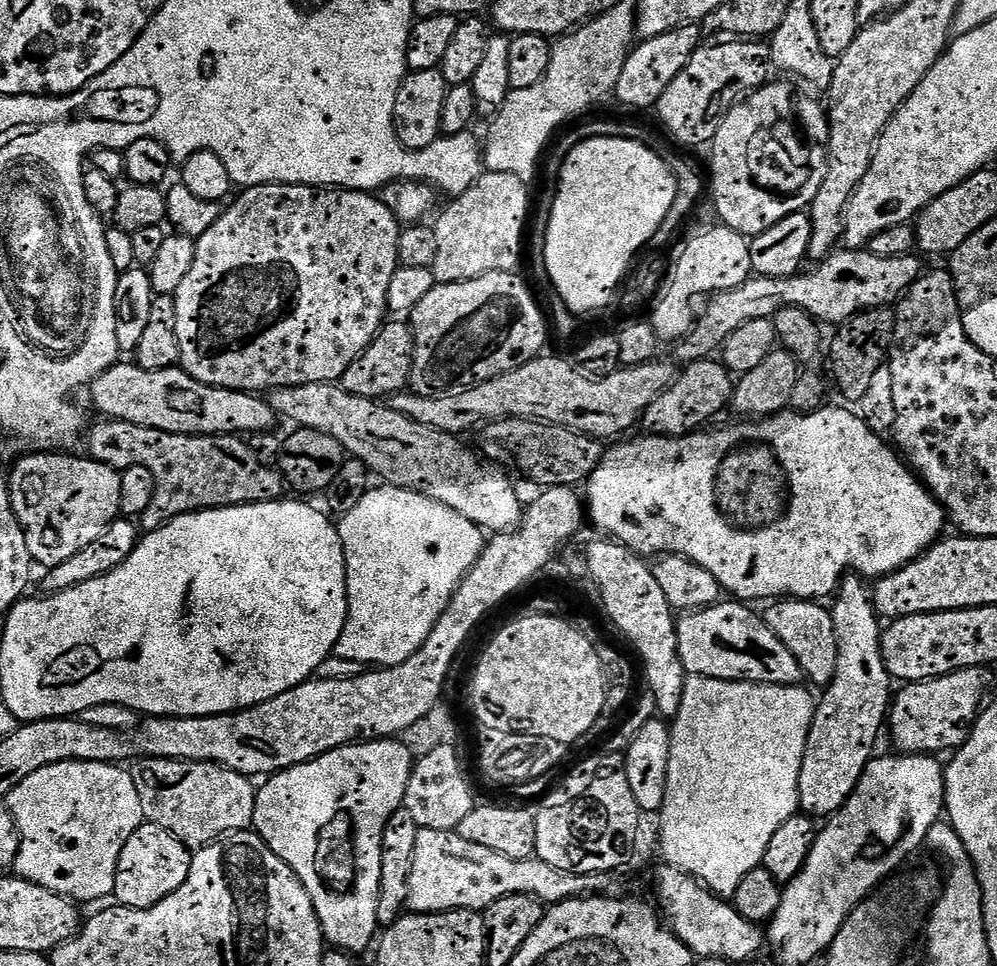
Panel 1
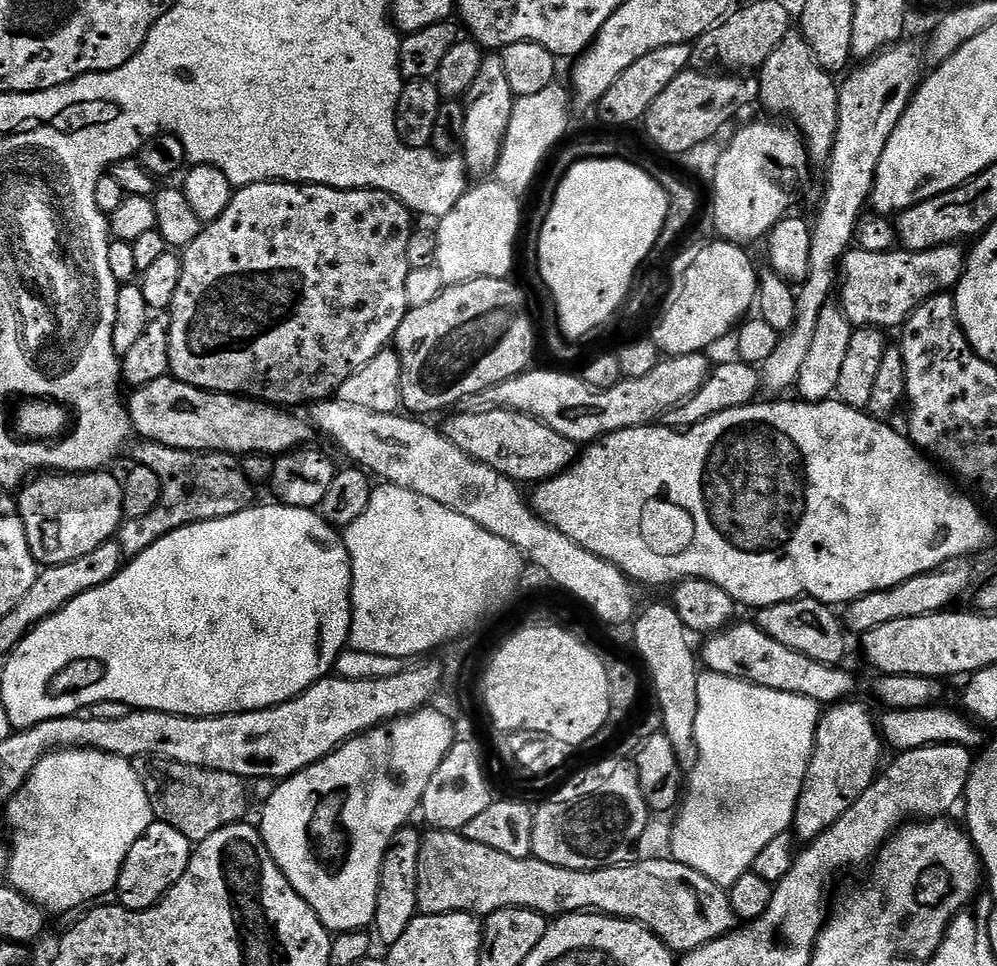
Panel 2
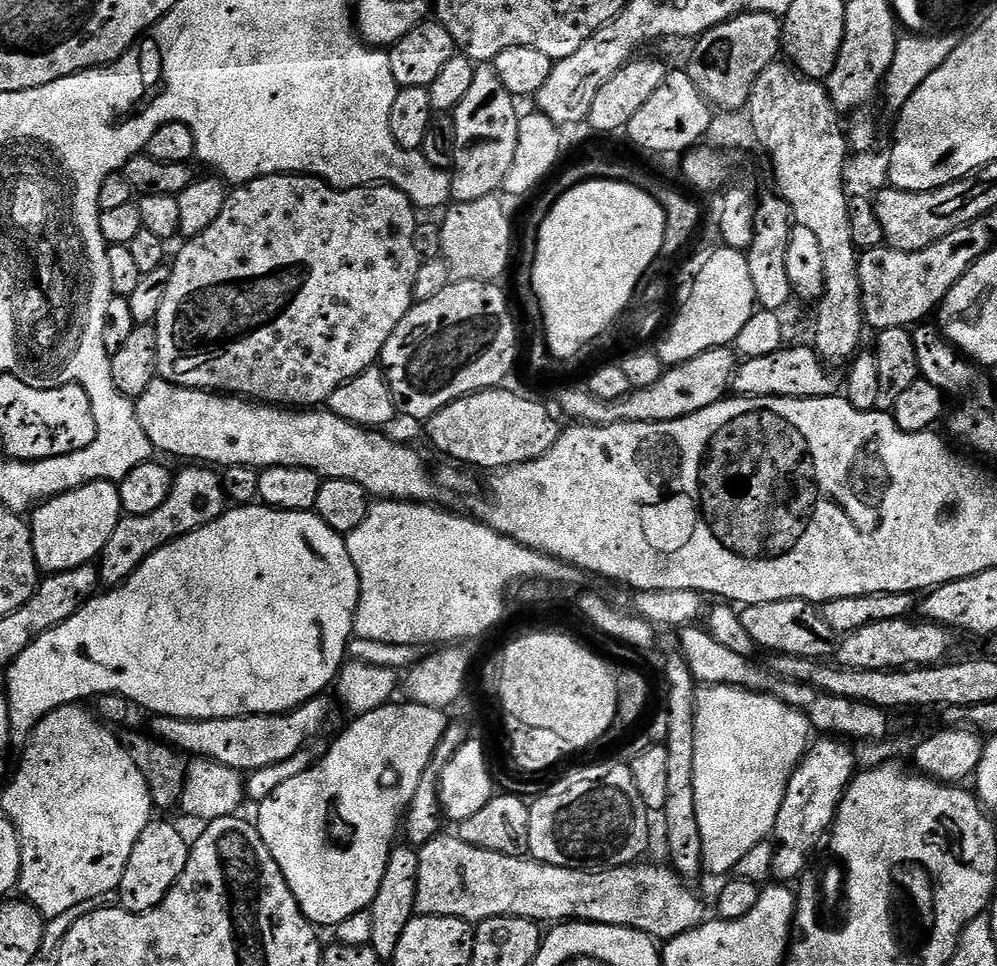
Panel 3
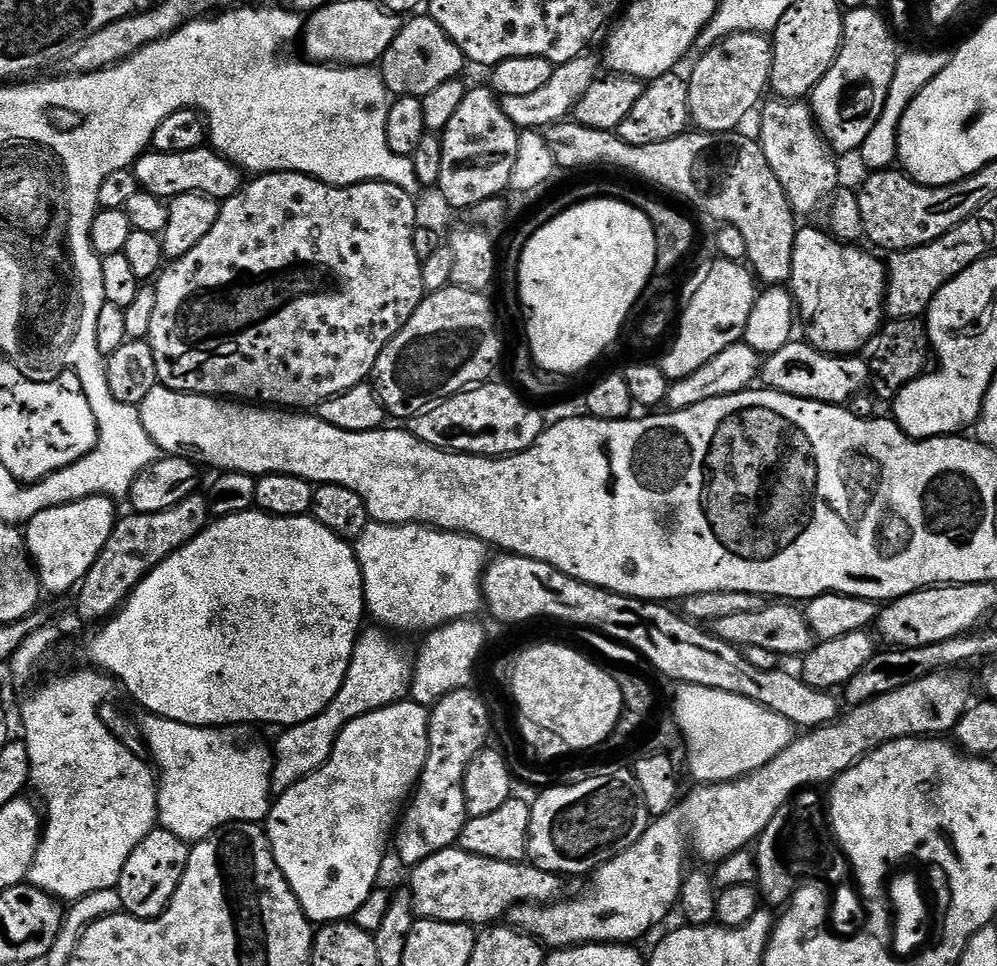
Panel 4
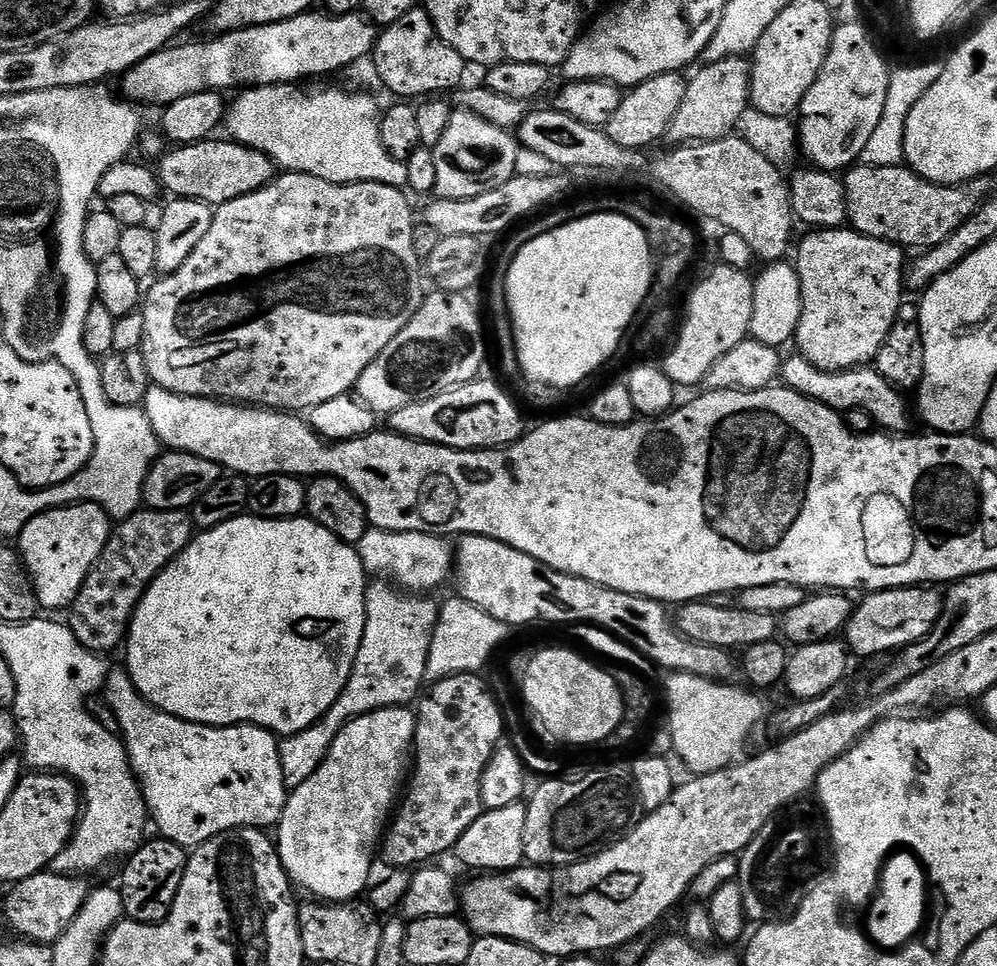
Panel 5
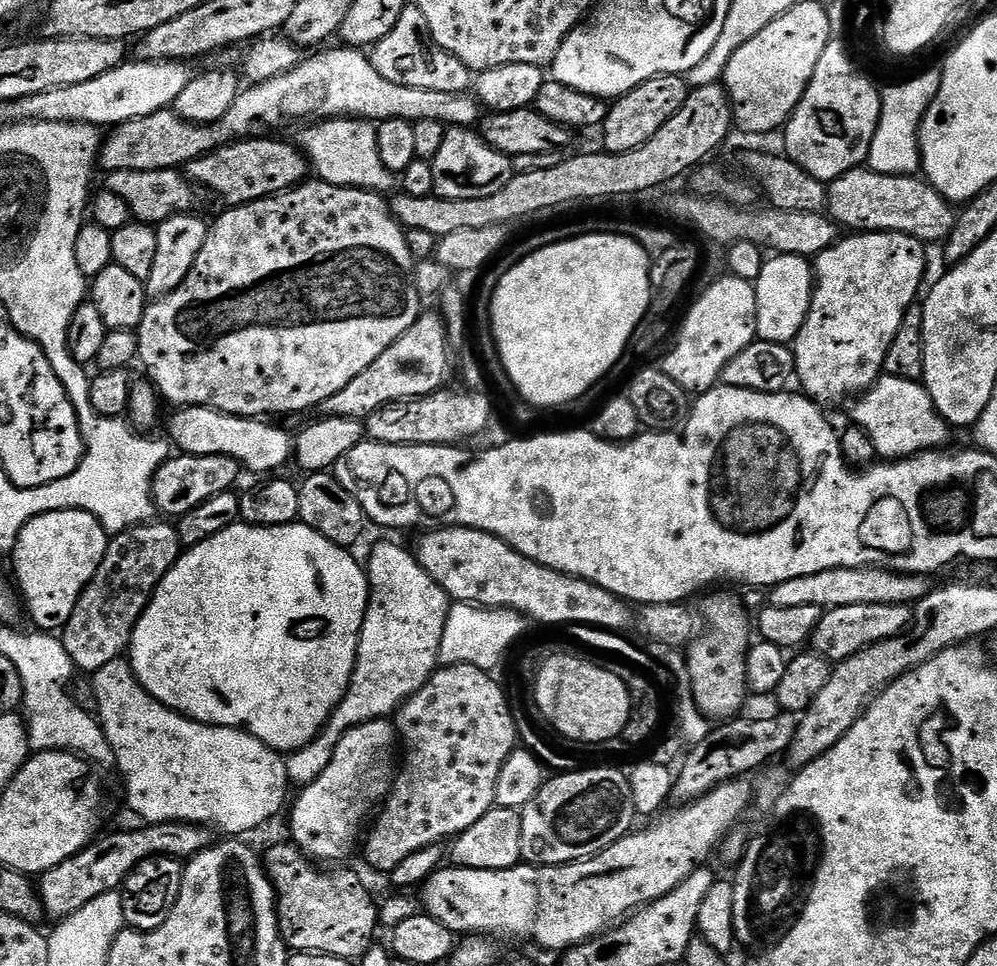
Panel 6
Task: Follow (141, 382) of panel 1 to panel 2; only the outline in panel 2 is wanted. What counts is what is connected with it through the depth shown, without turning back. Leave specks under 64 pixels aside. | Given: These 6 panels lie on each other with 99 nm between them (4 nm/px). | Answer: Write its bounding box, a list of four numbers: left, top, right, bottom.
[126,378,314,458]

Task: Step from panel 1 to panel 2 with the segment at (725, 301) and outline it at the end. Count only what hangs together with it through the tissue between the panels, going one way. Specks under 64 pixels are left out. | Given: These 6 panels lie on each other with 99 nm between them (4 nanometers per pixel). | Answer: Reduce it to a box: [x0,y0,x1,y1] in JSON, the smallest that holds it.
[838,243,966,330]

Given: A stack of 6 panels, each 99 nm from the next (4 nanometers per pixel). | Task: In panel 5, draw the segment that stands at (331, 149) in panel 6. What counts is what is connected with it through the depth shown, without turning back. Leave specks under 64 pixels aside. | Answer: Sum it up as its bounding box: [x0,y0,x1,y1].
[226,84,408,188]

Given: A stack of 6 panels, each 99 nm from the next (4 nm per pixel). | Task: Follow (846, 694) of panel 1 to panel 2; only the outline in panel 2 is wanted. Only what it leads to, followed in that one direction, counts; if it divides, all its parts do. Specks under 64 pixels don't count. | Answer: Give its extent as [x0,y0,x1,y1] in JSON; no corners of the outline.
[792,703,882,841]

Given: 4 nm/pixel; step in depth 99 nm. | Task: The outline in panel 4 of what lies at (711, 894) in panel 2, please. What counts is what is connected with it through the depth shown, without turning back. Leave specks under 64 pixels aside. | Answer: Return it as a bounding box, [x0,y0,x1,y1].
[411,846,561,926]

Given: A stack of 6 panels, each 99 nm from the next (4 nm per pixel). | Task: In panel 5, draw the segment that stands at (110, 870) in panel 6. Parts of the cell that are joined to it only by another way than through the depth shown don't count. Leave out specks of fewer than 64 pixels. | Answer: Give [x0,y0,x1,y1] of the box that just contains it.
[4,870,90,945]

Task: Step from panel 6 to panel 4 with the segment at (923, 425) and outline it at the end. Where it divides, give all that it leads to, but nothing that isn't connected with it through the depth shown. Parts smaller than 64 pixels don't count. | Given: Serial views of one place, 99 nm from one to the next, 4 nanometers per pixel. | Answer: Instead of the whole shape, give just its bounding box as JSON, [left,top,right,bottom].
[759,342,869,405]

